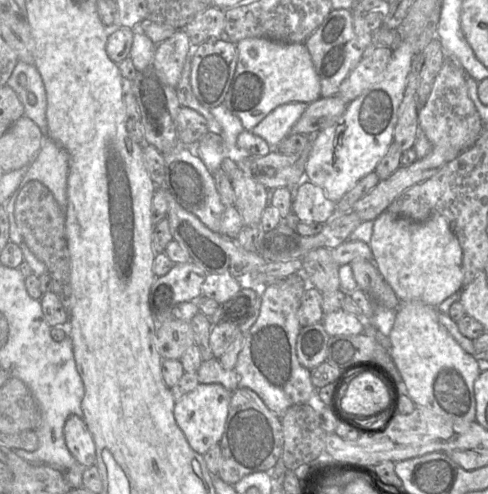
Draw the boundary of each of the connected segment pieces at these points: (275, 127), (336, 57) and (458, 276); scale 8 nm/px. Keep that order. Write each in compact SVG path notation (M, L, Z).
M290 102L271 111L251 132L263 138L268 145L276 147L285 139L307 108L304 102Z
M333 9L304 42L320 79L321 97L337 94L341 83L360 62L365 54L353 25L353 12L350 9Z
M386 210L374 220L369 246L375 266L401 302L419 300L437 307L463 289L462 248L449 221L442 215L413 221Z

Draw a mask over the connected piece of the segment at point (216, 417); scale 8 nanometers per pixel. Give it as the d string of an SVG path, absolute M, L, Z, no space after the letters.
M199 383L194 390L176 401L174 418L195 452L204 455L211 447L219 444L225 429L231 397L232 392L221 384Z

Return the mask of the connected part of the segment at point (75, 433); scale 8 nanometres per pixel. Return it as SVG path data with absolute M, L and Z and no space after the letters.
M71 415L64 425L65 443L77 463L83 468L96 463L94 439L86 425L76 415Z

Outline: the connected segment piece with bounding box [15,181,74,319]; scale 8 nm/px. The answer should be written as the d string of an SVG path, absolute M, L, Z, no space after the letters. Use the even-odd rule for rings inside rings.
M30 181L22 189L20 189L16 202L15 217L16 223L29 250L47 267L47 273L52 278L52 292L58 296L70 319L70 315L74 307L74 295L70 281L71 262L66 238L65 215L62 213L51 191L44 184L39 181Z

